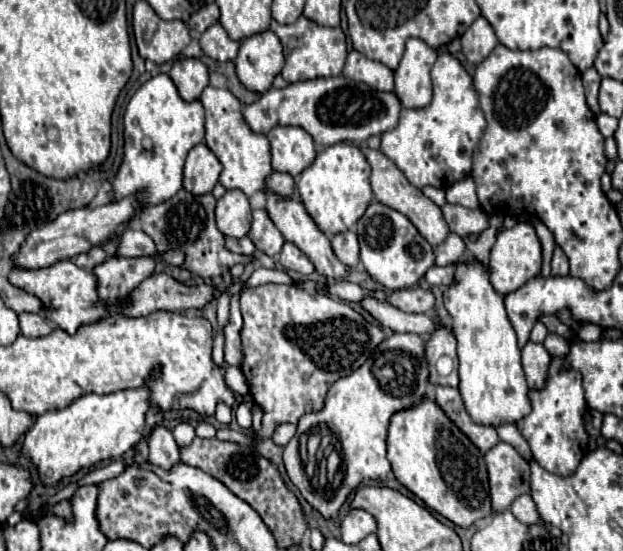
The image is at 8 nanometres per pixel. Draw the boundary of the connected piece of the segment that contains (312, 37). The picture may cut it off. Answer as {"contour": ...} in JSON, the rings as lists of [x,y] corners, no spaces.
{"contour":[[[300,16],[294,24],[282,26],[272,20],[270,30],[280,38],[284,46],[286,64],[282,68],[282,78],[286,82],[302,82],[312,78],[328,78],[328,76],[340,76],[346,60],[346,36],[342,28],[324,28],[308,18]]]}

